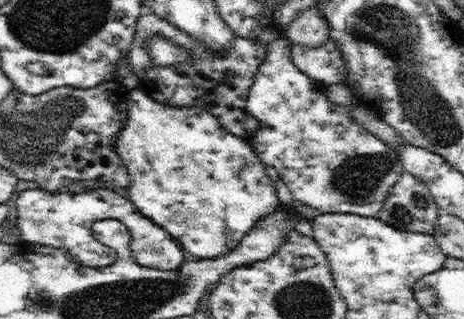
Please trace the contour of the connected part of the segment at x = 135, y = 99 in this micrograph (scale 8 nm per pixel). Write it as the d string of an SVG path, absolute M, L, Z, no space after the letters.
M135 87L130 92L127 123L116 136L114 149L127 167L130 183L126 189L135 208L143 213L143 216L164 228L181 245L184 252L190 252L197 259L217 259L225 256L256 226L256 222L260 222L264 216L275 212L283 205L277 196L274 182L265 173L265 164L262 160L259 160L250 140L242 140L240 137L231 134L227 129L223 129L219 120L207 114L206 111L199 110L197 107L168 107L157 100L153 100L151 96L138 87Z

